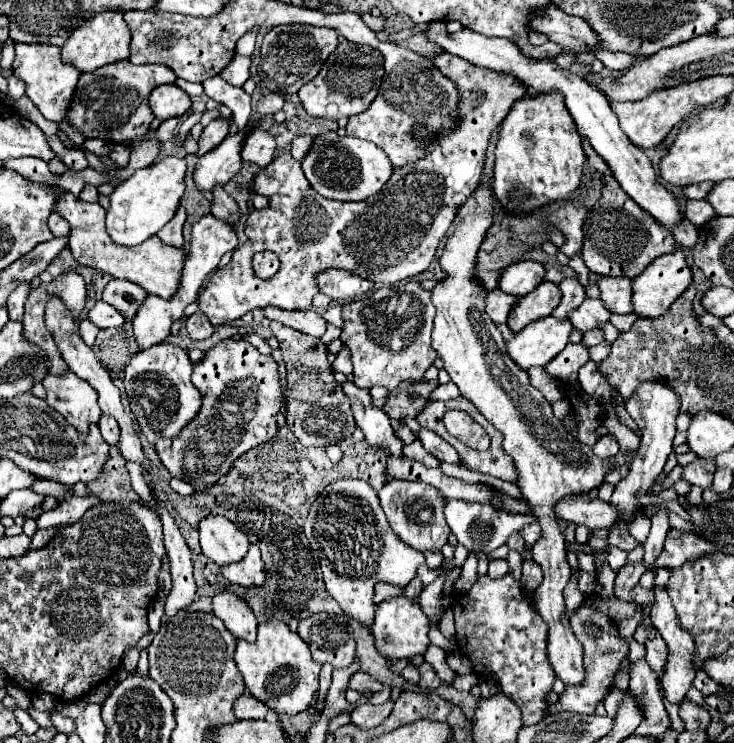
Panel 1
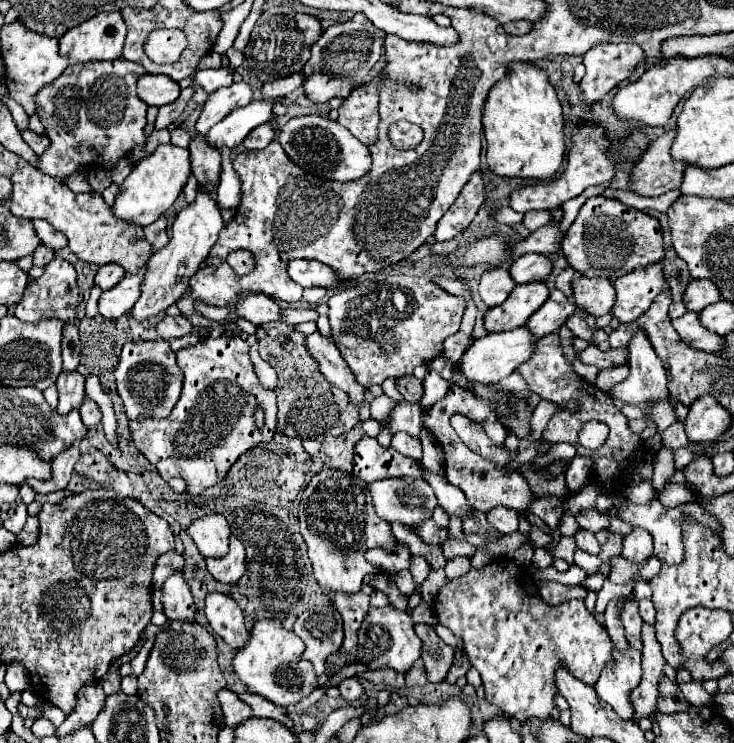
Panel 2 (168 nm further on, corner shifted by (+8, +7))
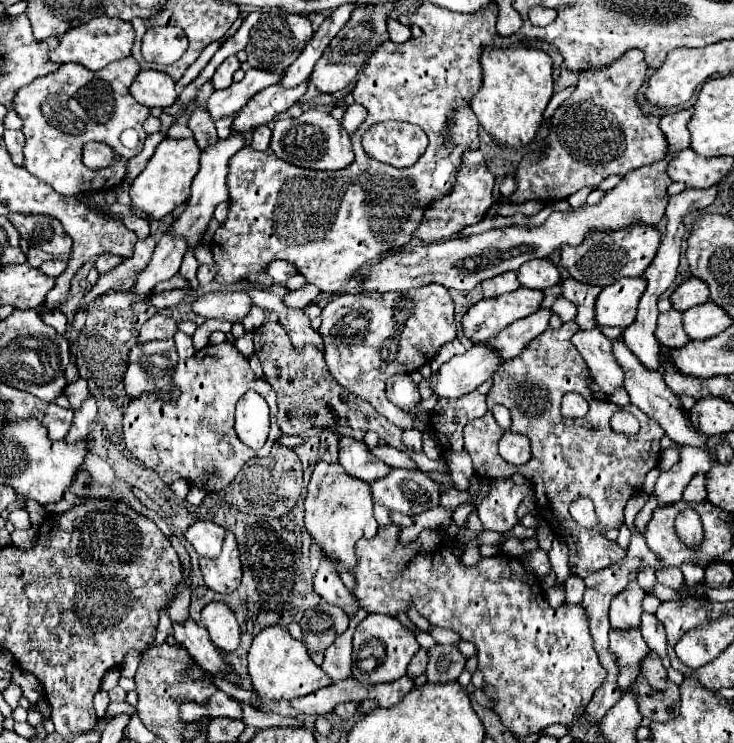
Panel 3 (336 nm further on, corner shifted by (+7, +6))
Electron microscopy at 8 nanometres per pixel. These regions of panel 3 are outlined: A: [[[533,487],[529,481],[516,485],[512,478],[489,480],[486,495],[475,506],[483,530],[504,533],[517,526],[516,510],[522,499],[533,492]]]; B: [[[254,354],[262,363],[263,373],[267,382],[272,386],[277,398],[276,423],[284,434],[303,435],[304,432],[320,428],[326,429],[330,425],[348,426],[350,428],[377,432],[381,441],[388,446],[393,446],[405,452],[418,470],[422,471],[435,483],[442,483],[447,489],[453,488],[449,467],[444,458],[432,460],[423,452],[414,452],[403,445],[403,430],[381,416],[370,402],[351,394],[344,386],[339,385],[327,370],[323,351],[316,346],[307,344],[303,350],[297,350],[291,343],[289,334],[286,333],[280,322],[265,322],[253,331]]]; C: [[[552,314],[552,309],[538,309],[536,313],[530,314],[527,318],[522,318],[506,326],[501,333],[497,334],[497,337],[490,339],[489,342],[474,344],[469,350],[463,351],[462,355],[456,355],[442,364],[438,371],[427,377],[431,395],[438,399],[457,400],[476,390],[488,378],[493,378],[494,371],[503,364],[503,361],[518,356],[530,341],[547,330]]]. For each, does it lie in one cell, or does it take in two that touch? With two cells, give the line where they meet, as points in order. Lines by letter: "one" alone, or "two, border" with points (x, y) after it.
A: one
B: one
C: two, border (484, 344), (491, 347), (502, 361)

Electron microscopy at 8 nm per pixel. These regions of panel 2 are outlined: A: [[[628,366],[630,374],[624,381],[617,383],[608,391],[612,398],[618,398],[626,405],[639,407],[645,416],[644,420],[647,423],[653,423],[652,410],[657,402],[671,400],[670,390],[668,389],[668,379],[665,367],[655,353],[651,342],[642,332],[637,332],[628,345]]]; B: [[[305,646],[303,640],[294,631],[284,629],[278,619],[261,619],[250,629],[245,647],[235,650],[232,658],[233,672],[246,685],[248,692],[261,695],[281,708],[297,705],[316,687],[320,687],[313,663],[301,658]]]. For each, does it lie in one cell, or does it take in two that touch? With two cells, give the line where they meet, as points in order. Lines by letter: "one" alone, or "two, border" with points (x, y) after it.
A: one
B: one

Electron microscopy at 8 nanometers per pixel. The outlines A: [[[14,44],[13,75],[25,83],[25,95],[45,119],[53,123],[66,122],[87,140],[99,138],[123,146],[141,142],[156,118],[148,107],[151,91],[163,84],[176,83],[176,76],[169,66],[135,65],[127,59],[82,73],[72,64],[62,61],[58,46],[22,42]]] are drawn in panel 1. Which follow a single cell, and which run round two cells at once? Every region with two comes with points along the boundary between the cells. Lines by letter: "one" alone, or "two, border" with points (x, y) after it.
A: two, border (81, 72), (66, 107), (64, 121)

